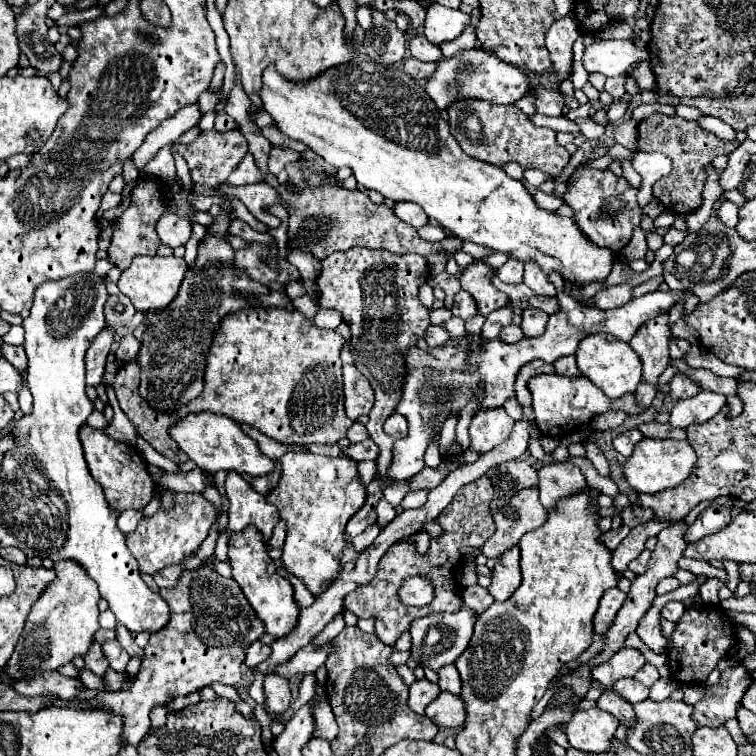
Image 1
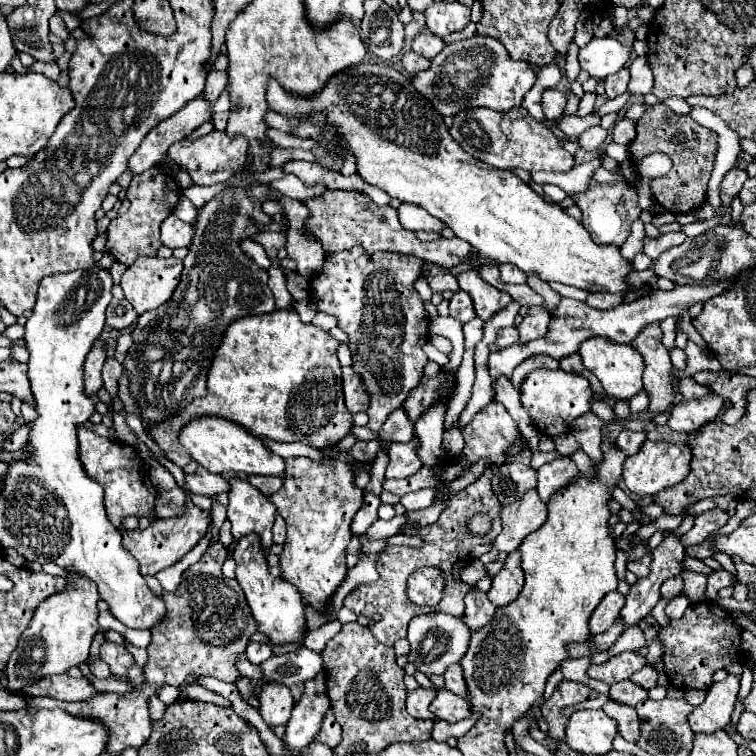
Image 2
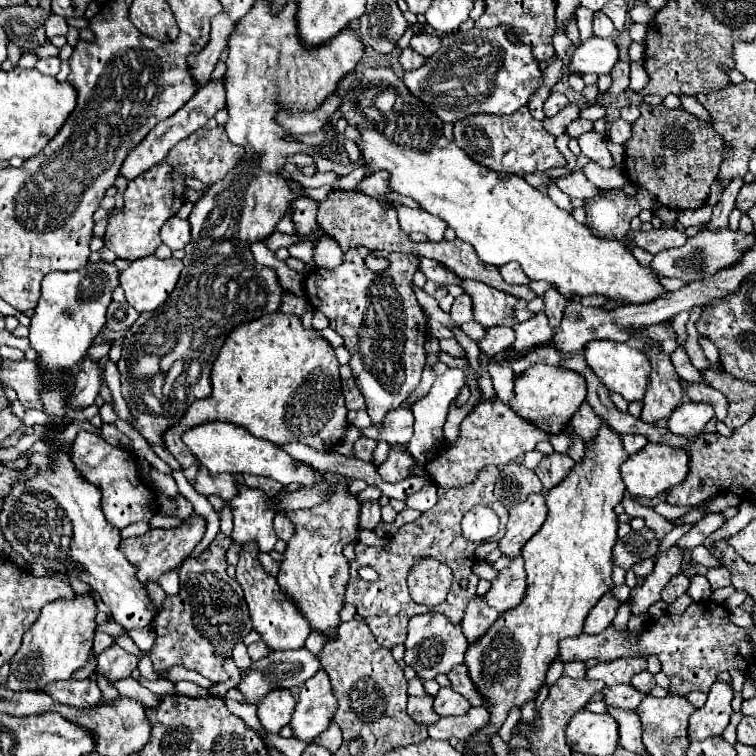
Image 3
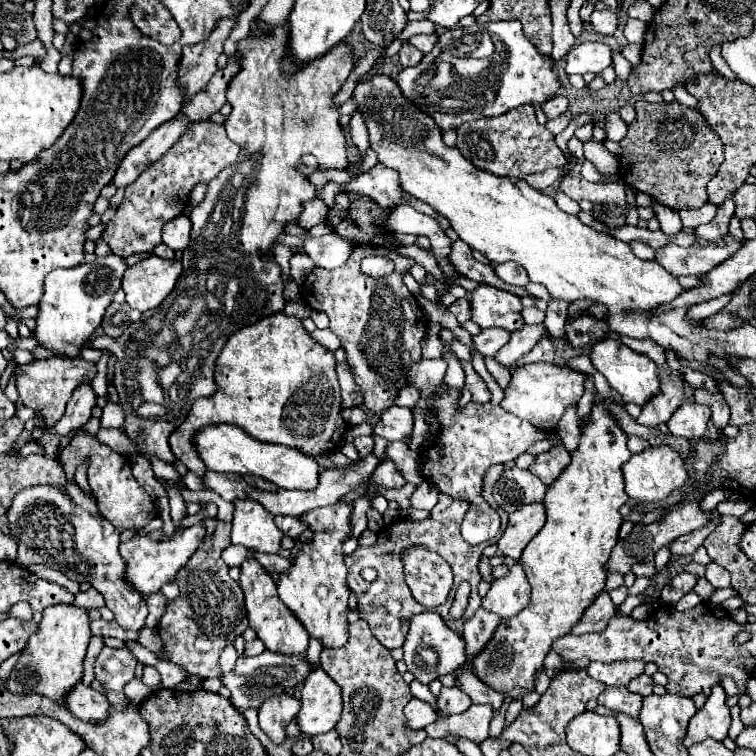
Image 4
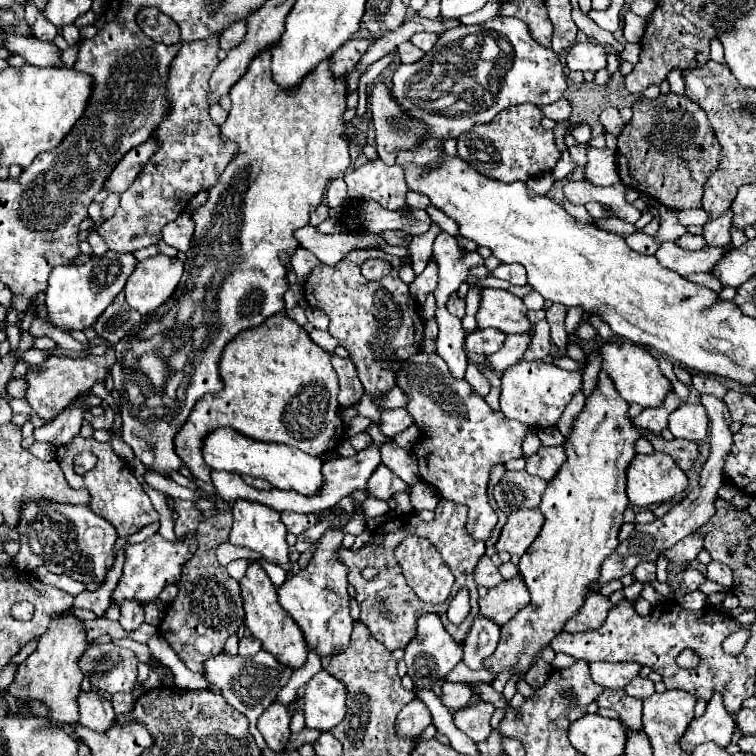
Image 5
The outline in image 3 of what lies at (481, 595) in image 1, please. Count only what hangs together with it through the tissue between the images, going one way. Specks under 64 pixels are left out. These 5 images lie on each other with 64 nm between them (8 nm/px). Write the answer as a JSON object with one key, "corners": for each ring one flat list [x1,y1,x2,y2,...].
{"corners":[[476,598,472,600,472,604,468,606,468,612,464,614,464,620,462,620,462,632,466,636,466,640,470,644,474,644,476,640,480,640,488,628,498,620,498,612,492,610,492,608,486,608,484,604,484,598]]}

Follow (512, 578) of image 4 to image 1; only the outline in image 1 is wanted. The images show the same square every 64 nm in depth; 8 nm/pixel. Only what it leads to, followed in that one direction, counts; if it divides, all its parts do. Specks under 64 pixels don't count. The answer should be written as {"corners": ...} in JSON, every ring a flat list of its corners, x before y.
{"corners":[[510,548,510,552,504,552,502,560,494,566,492,584,488,592,494,596,496,602,504,602,518,590,520,584,522,584,520,552,518,548]]}

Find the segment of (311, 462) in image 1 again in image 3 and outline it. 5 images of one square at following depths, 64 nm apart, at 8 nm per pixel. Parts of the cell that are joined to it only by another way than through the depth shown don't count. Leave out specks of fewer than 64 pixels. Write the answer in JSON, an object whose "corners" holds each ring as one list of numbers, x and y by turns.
{"corners":[[330,474,332,480,338,480,338,490,324,504,300,512,288,514,288,518,296,524,296,536,288,542,288,548,282,558,282,568,278,574,278,584,282,592,296,604,300,614,308,620,314,632,324,634,328,640,338,638,340,626,340,610,344,608,346,582,350,576,348,560,342,554,344,544,358,538,358,516,360,504,356,496,348,494,348,486,344,484,344,476]]}

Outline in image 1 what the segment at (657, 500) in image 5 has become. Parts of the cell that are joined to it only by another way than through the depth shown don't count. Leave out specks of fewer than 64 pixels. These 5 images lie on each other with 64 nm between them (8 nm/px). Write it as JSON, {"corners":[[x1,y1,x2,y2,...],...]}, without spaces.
{"corners":[[642,438,636,444,632,456,624,462,624,476,626,476,626,482,630,484,630,488,634,488,636,492,656,494,660,490,668,490,668,488,682,484,690,476,694,464,696,464,696,452,692,450,692,446,686,440,674,442,674,440]]}

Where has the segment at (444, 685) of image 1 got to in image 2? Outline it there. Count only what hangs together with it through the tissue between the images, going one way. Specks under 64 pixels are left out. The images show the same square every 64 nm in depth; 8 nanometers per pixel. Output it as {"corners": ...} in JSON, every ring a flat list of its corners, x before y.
{"corners":[[454,664,444,674,444,680,446,680,446,688,448,690,452,690,454,694,458,694,462,698,470,698,468,696,468,686,466,686,466,680,464,680,464,672,462,672,462,666,460,664]]}

